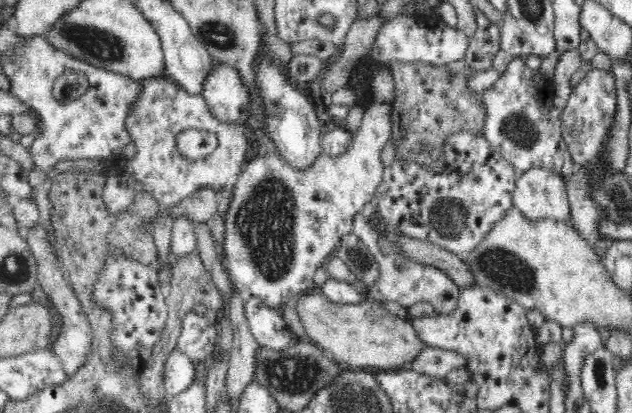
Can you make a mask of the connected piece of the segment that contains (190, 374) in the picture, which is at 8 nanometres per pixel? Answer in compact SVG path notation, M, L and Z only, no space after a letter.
M173 350L164 366L164 388L169 397L185 392L195 383L194 361L181 350Z

